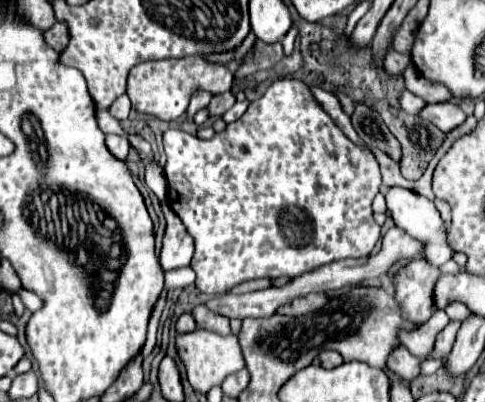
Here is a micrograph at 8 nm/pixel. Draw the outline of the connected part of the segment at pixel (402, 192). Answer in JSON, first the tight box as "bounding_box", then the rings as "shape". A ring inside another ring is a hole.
{"bounding_box":[384,187,452,267],"shape":[[[388,187],[384,191],[384,197],[386,197],[386,207],[394,219],[394,223],[398,227],[402,227],[408,235],[416,237],[418,241],[424,243],[424,257],[428,259],[428,263],[432,263],[434,267],[440,267],[442,263],[450,261],[452,259],[452,249],[448,247],[446,243],[446,235],[448,235],[448,229],[444,229],[444,223],[438,215],[438,209],[434,207],[434,203],[414,191],[408,191],[408,189],[402,189],[402,187]]]}

